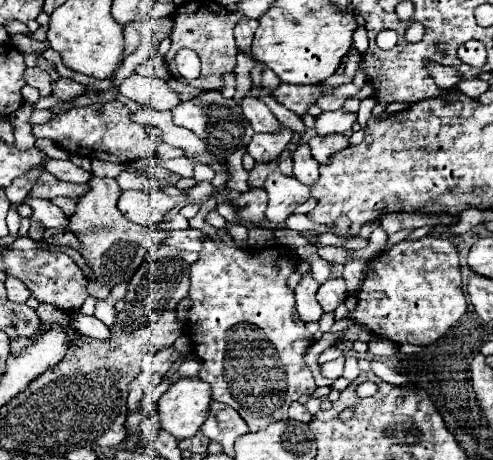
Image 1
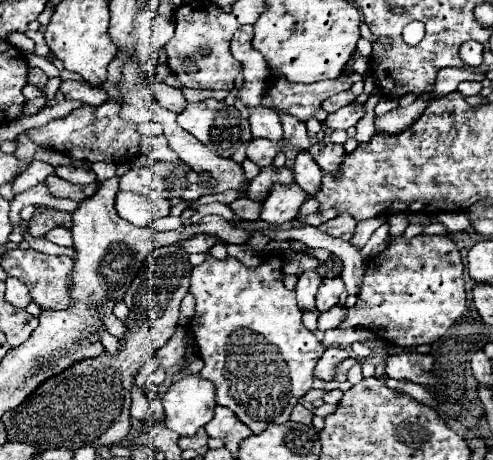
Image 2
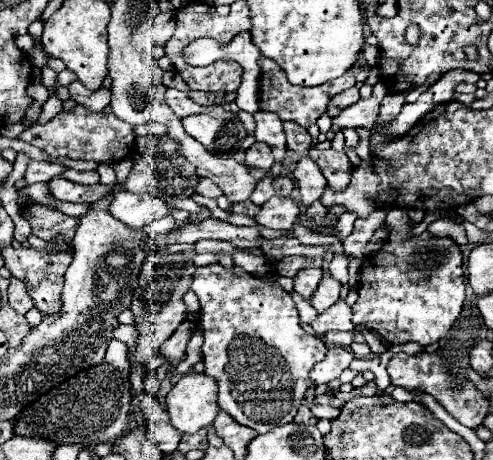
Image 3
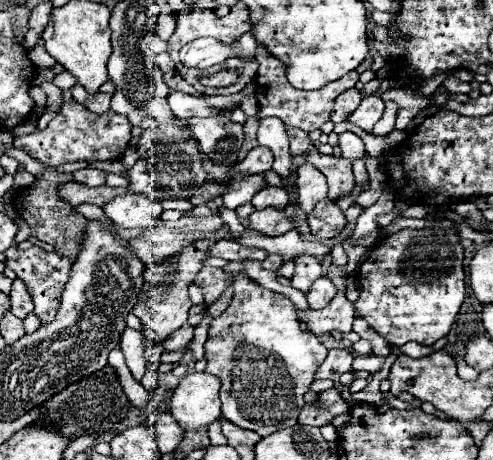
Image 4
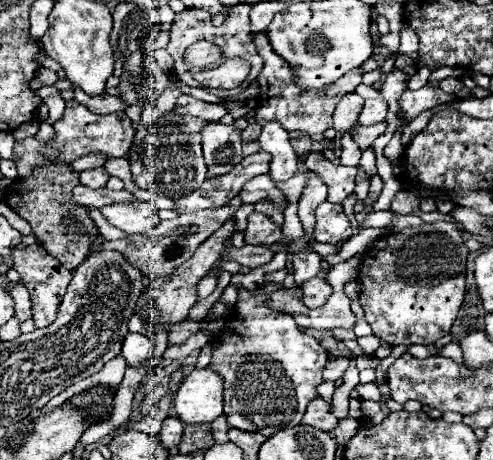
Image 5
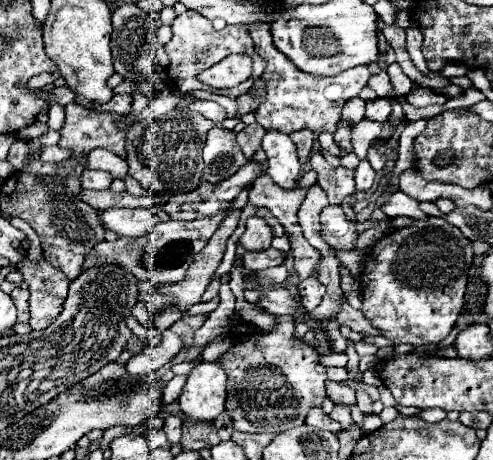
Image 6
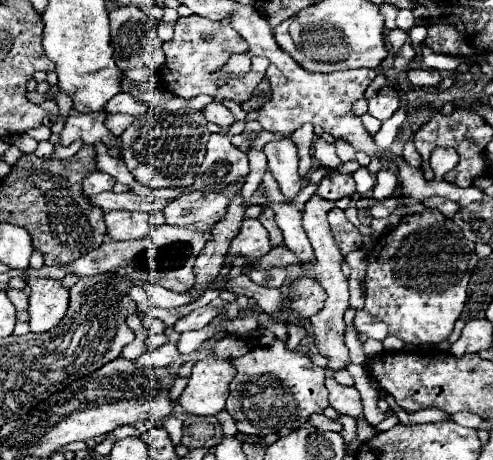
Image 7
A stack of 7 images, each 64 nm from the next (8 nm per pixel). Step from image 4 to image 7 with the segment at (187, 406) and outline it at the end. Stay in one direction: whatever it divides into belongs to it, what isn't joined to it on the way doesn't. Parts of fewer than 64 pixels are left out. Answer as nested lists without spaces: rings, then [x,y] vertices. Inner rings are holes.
[[[208,356],[194,364],[188,386],[184,388],[178,404],[194,416],[216,416],[224,410],[228,398],[228,384],[236,370],[230,358]]]

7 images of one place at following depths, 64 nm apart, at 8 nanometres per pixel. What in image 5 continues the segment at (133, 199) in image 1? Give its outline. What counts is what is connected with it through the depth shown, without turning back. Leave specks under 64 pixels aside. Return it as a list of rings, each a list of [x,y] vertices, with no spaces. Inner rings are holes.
[[[134,200],[132,204],[104,206],[102,214],[112,226],[124,230],[126,234],[142,234],[160,222],[158,208],[142,200]]]

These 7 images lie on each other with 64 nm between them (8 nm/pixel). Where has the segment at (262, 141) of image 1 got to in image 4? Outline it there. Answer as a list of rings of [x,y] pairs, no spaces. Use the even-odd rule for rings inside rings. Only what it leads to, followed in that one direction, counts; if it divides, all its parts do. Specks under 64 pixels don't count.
[[[256,146],[246,154],[246,158],[242,162],[236,164],[236,172],[240,172],[240,174],[262,174],[262,172],[272,168],[272,160],[274,160],[274,156],[272,156],[272,152],[268,152],[268,148]]]

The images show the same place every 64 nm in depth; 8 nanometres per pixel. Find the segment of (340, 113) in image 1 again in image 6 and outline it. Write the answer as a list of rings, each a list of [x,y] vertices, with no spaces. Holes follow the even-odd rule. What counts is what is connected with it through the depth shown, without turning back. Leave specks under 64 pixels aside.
[[[374,98],[374,100],[366,102],[366,116],[364,118],[376,120],[376,122],[386,122],[390,112],[392,112],[392,106],[384,98]]]

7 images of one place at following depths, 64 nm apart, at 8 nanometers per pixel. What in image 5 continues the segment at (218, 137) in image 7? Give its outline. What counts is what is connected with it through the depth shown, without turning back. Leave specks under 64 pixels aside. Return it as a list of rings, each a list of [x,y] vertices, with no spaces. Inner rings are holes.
[[[208,122],[200,130],[200,136],[210,176],[226,174],[242,160],[242,138],[234,124]]]

